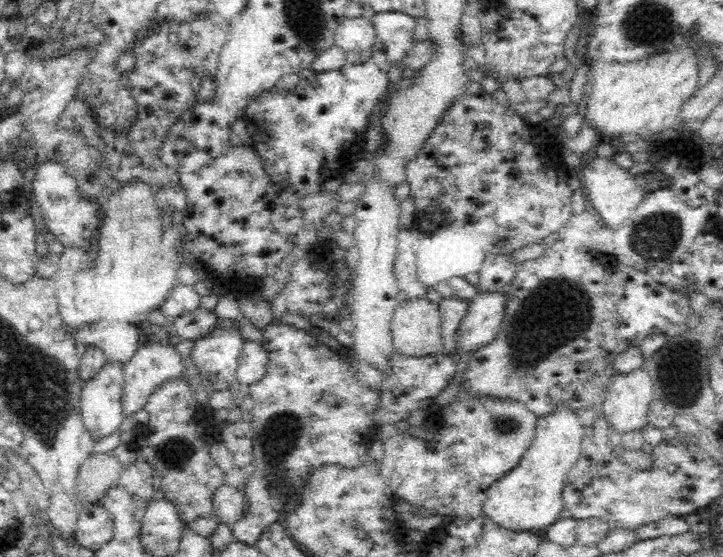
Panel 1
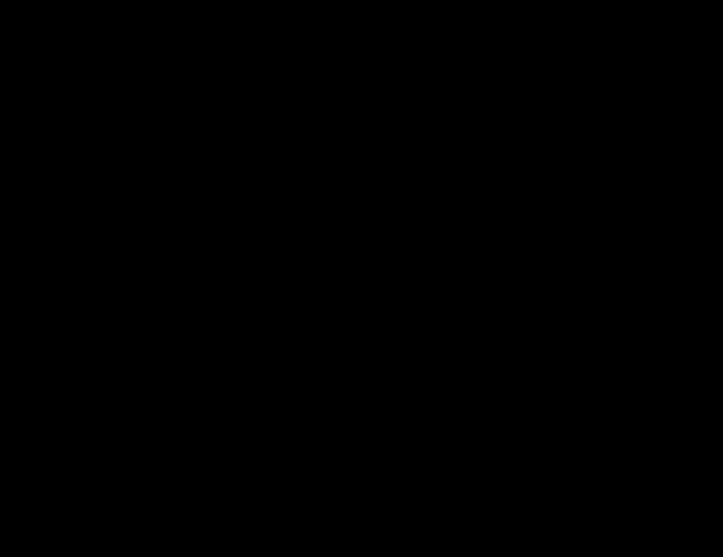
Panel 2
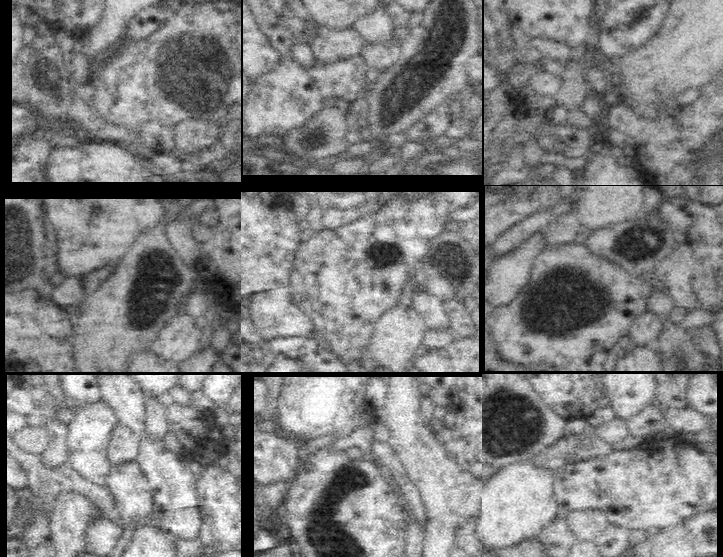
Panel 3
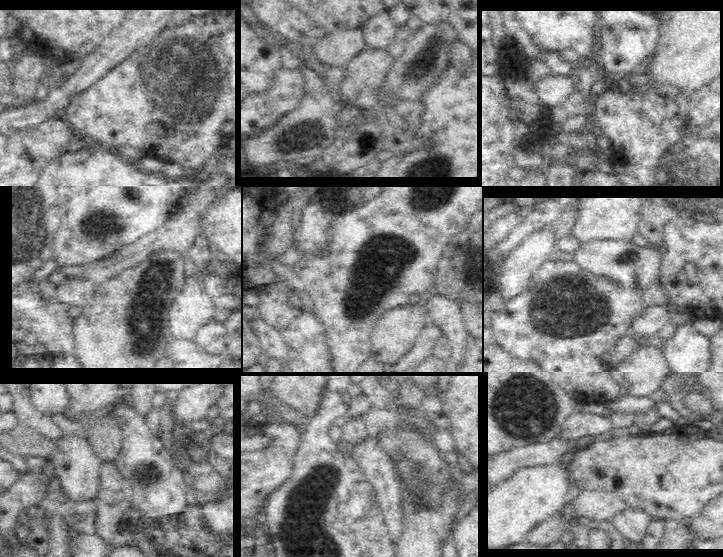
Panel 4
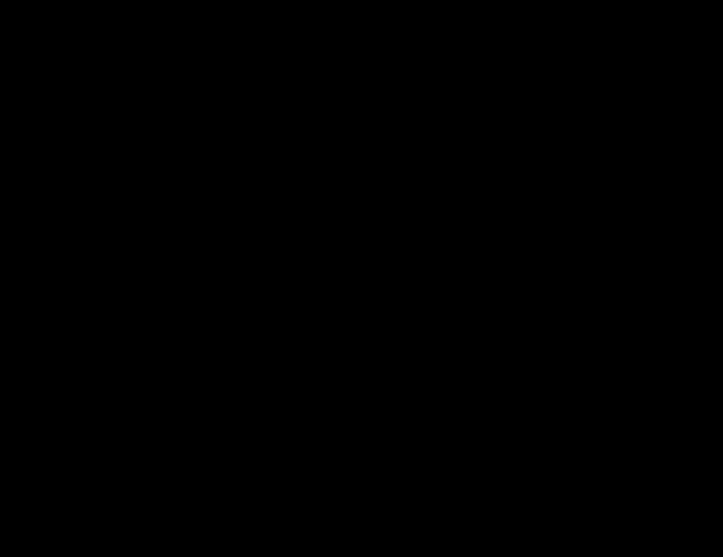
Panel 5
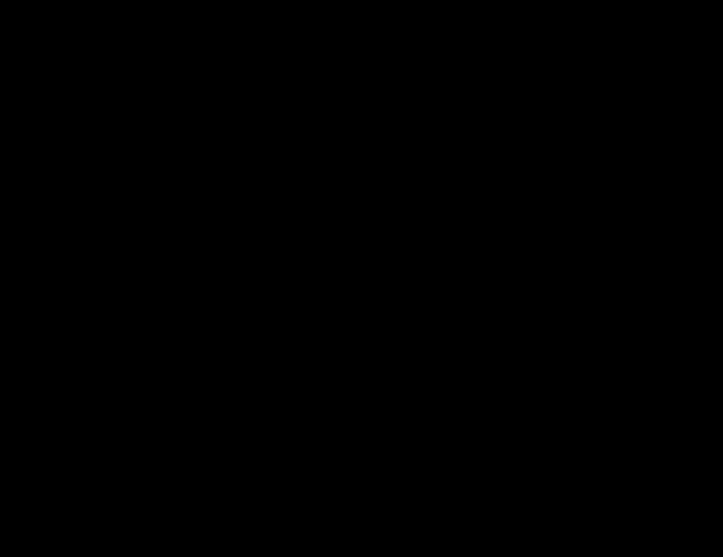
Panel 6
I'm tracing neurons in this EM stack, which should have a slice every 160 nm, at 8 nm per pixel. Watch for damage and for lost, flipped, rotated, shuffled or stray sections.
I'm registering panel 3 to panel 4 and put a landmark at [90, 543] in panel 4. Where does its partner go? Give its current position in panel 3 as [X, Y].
[105, 534]

